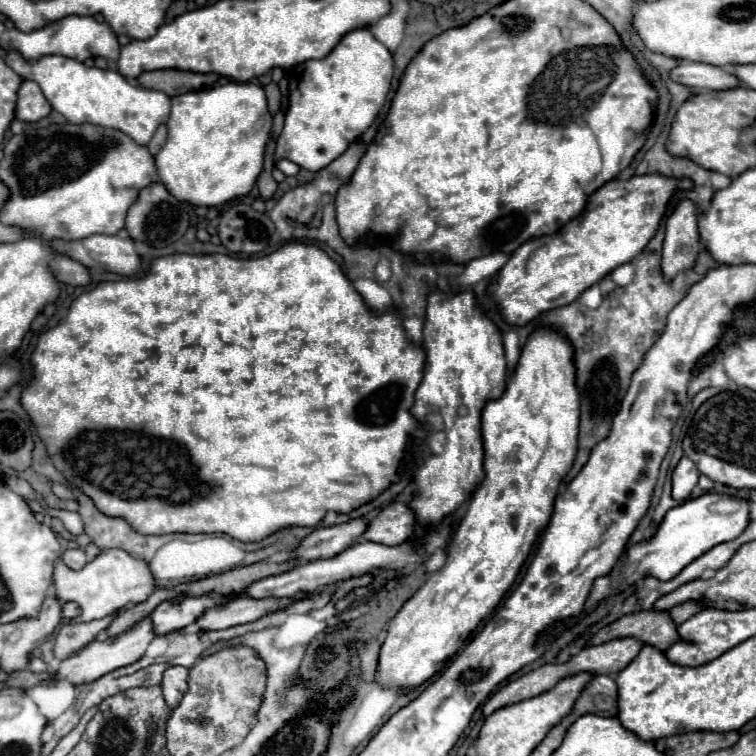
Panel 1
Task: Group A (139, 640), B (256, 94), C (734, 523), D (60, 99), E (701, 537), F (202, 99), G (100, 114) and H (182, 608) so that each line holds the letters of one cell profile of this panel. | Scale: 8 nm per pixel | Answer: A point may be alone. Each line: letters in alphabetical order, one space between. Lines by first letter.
A
B F
C E
D G
H

